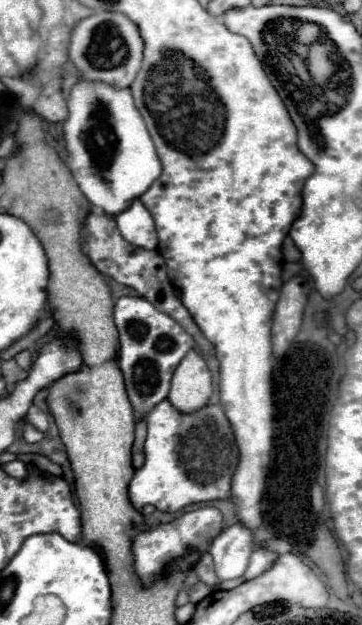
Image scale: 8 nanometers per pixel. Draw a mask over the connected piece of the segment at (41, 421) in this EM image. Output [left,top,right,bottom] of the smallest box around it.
[25,406,47,432]

